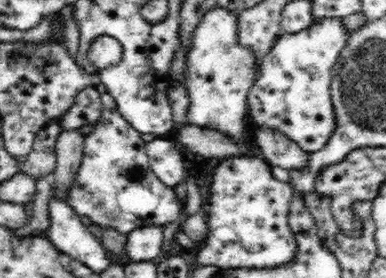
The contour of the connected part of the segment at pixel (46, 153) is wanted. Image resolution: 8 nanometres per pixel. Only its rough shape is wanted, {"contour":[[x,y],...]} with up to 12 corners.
{"contour":[[56,117],[36,134],[32,151],[18,170],[34,181],[56,167]]}

